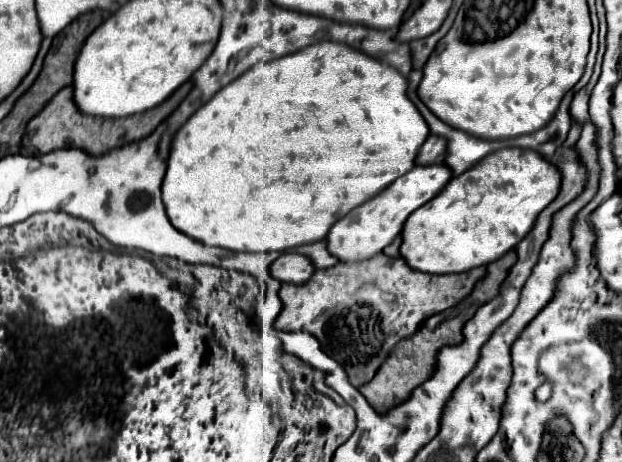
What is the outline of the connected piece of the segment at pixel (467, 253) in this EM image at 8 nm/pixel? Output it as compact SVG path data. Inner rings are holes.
M503 148L491 152L461 176L455 176L435 200L429 200L429 204L423 204L423 208L417 208L407 218L401 232L401 256L413 270L427 274L453 274L491 264L513 250L531 232L539 212L543 212L543 208L547 208L547 204L559 194L561 180L563 176L559 174L559 168L549 160L543 160L539 152L527 148Z

